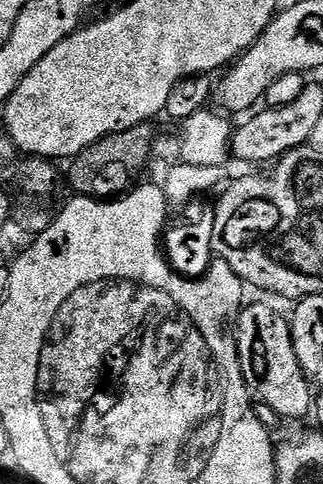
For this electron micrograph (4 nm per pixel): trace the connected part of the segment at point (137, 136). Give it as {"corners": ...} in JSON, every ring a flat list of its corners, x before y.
{"corners":[[143,123,127,129,125,132,110,134,103,137,101,141,95,142,87,150,83,150,75,159,70,161,69,182,73,185,78,195,82,197,96,197,107,200,123,193,126,193,137,180,137,174,146,166,153,150,153,126,150,123]]}

